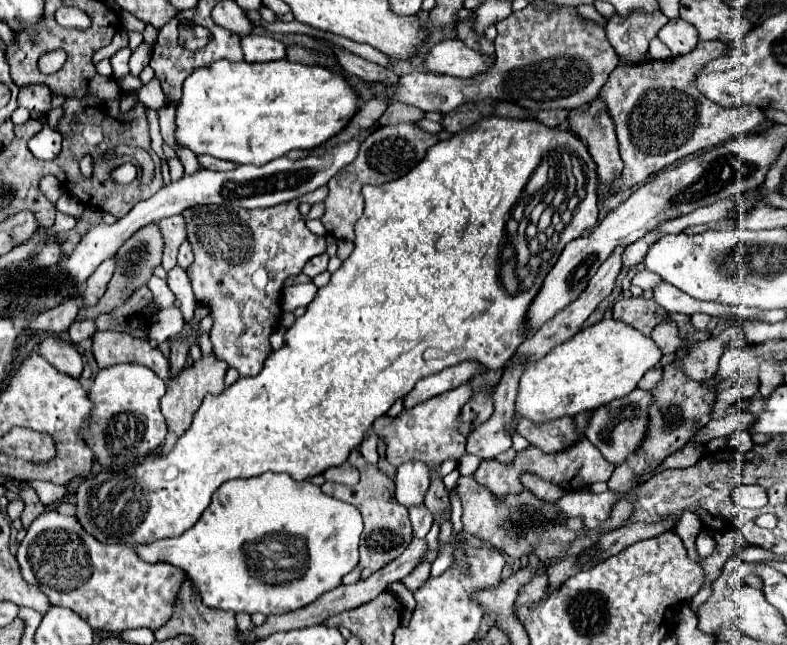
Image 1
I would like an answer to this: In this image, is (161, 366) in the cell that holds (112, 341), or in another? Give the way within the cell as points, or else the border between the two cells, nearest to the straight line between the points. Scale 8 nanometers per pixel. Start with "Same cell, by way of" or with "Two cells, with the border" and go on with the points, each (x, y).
Same cell, by way of (153, 354)

